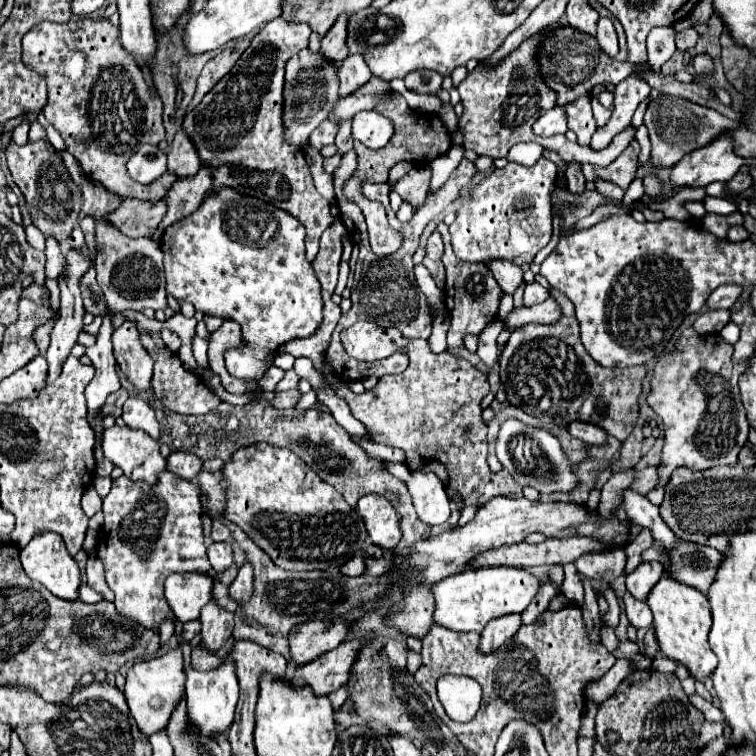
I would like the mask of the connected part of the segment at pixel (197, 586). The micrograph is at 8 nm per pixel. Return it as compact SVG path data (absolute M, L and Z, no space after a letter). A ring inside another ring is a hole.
M179 572L165 580L167 602L181 622L199 620L201 608L211 600L213 580L205 574Z

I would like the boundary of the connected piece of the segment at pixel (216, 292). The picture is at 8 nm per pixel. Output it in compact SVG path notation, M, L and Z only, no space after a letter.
M223 188L221 192L211 190L197 212L165 230L161 250L165 254L167 292L173 298L191 302L203 314L231 318L241 324L241 344L225 354L225 368L239 380L259 380L271 368L273 360L269 356L281 344L311 336L313 328L321 324L321 284L305 256L305 226L285 210L233 192L231 188Z

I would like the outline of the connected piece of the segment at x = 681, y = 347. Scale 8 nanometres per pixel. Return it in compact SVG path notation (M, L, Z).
M693 328L681 332L675 348L669 354L663 354L651 374L651 390L647 394L647 404L657 412L663 420L665 430L665 446L661 450L661 464L657 468L657 486L665 486L675 468L685 466L691 470L707 470L713 466L735 466L739 460L741 448L747 444L749 422L745 416L745 408L739 398L737 378L749 360L733 362L733 344L729 344L719 334L701 334Z

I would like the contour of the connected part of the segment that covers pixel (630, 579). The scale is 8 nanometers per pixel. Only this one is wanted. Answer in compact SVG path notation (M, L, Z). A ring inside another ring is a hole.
M643 562L635 572L627 574L627 592L637 600L647 602L651 588L661 580L661 576L663 566L659 562Z

